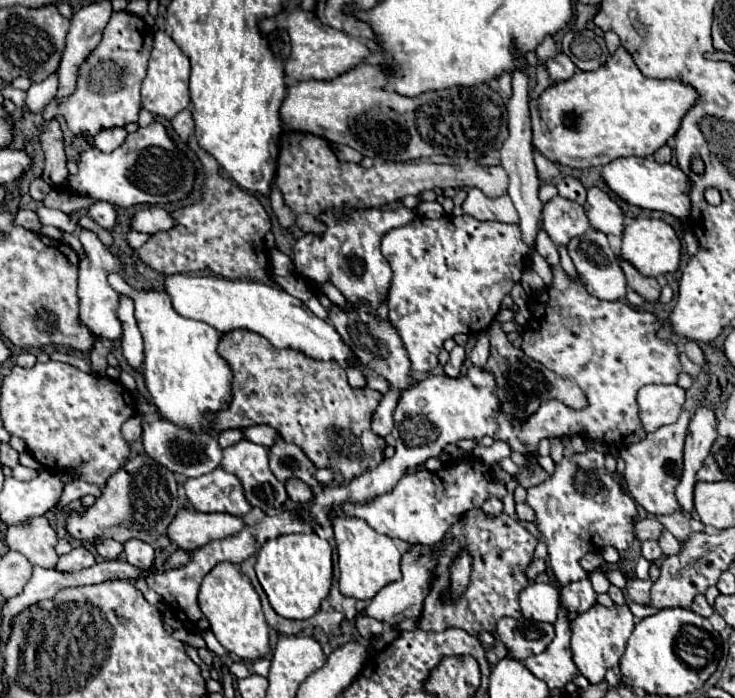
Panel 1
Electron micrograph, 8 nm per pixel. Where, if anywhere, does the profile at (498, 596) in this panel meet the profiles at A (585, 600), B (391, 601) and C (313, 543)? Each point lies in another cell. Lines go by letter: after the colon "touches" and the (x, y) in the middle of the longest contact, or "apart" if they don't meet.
A: apart
B: touches (430, 582)
C: apart

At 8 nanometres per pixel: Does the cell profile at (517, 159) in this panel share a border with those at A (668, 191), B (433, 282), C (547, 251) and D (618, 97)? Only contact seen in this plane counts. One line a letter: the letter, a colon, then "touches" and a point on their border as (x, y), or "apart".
A: apart
B: touches (522, 237)
C: touches (536, 234)
D: touches (532, 137)

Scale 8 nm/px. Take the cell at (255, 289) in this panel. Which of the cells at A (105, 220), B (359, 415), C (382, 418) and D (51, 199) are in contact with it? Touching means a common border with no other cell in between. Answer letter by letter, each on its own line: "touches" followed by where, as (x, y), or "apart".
A: apart
B: touches (285, 347)
C: touches (343, 341)
D: apart

